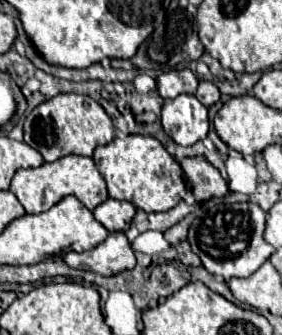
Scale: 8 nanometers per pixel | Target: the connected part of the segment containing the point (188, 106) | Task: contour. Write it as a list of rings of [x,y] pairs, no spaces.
[[[195,95],[167,99],[161,111],[161,121],[165,133],[177,145],[193,145],[205,139],[209,131],[207,107],[201,105]]]

